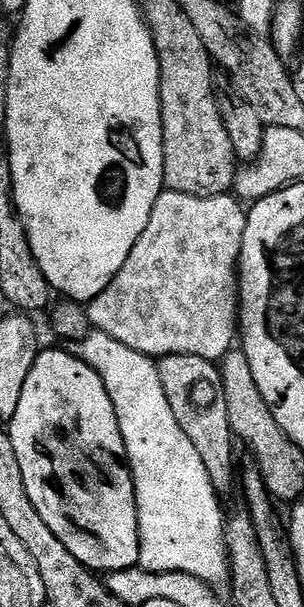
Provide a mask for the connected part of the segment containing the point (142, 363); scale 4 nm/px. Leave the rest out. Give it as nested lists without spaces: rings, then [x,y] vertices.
[[[95,329],[79,343],[78,354],[86,365],[90,365],[90,369],[94,369],[94,373],[98,373],[98,377],[102,377],[102,385],[106,385],[106,393],[110,393],[110,401],[114,401],[114,413],[118,413],[118,429],[122,429],[122,441],[126,445],[128,466],[132,469],[132,480],[136,490],[138,529],[140,530],[140,562],[138,566],[142,570],[153,571],[154,573],[166,573],[167,571],[188,573],[211,585],[219,585],[218,583],[222,582],[223,579],[225,582],[226,548],[224,546],[224,529],[226,515],[225,512],[220,512],[220,507],[215,503],[215,501],[217,502],[215,498],[212,498],[213,500],[208,499],[208,495],[210,496],[210,473],[206,473],[206,465],[202,465],[202,457],[198,457],[194,453],[194,444],[190,441],[190,437],[186,437],[186,433],[182,433],[182,425],[178,425],[178,421],[174,421],[174,409],[170,409],[170,401],[166,401],[166,389],[162,389],[162,377],[158,377],[157,360],[151,355],[143,355],[134,349],[130,349],[130,345],[122,345],[122,341],[116,341],[114,337],[110,337],[110,333]]]

